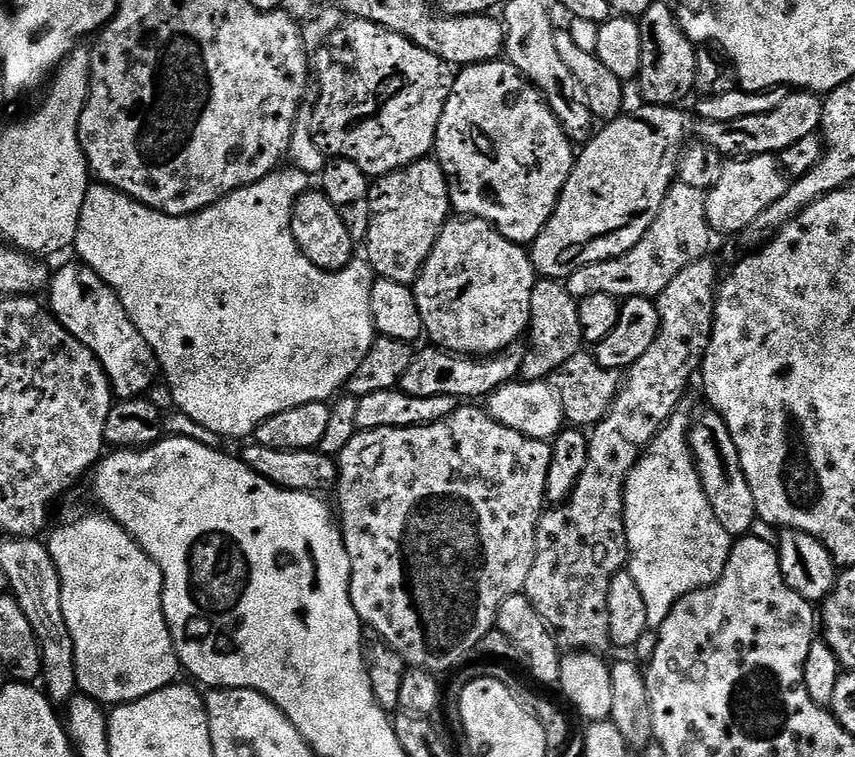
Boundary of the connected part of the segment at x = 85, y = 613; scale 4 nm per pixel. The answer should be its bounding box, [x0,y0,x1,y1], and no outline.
[46,514,182,706]

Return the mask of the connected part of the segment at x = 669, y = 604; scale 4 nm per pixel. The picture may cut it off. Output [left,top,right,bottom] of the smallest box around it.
[624,410,734,630]

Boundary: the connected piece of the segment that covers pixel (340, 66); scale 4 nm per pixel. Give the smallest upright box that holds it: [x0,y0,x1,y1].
[310,18,453,178]

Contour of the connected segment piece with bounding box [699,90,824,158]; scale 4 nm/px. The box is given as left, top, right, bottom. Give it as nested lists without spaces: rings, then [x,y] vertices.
[[[803,90],[789,91],[774,110],[766,114],[750,114],[746,118],[734,118],[734,122],[704,122],[699,126],[701,141],[720,151],[725,158],[746,156],[776,156],[786,146],[802,142],[820,131],[824,101],[817,93]]]

